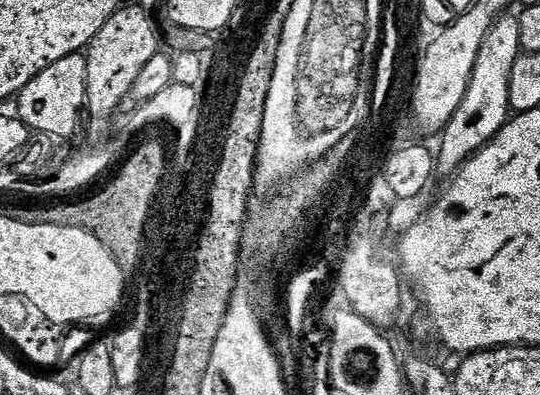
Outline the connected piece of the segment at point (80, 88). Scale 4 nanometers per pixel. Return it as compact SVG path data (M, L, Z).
M79 52L72 56L64 56L64 60L56 60L56 64L52 64L48 68L44 68L44 72L40 72L36 75L30 83L25 86L21 94L17 95L16 103L18 102L18 110L16 110L17 117L21 118L22 123L25 126L29 126L31 131L37 132L38 130L42 134L51 134L54 138L70 138L78 130L78 125L82 122L82 114L84 118L84 111L86 110L86 81L88 80L88 68L86 67L86 55L85 53Z

